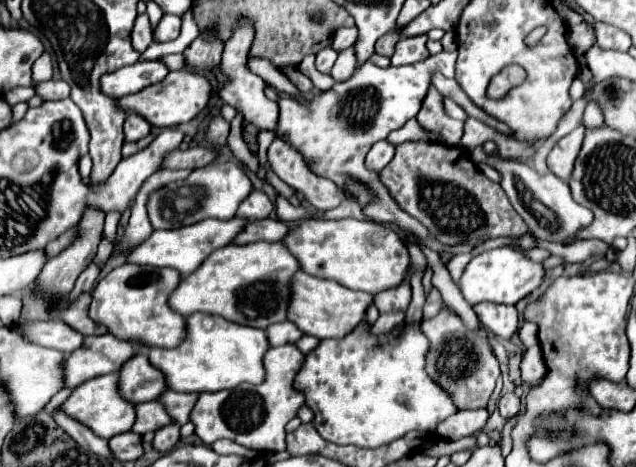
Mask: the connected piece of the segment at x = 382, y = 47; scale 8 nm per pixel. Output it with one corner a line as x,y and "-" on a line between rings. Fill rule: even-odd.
392,33
392,35
384,35
376,41
376,53
378,55
386,55
386,57
392,57
394,53
394,45
398,43
398,33

